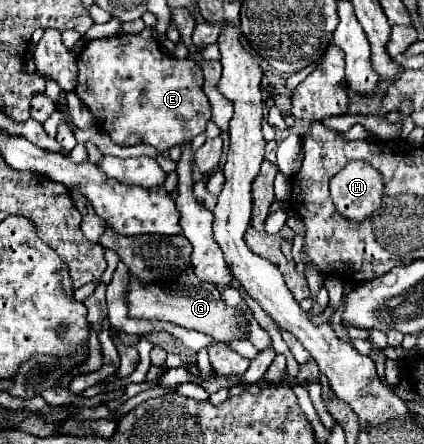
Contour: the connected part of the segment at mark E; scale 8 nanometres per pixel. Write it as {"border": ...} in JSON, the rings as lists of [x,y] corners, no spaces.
{"border":[[[149,28],[139,34],[115,34],[101,40],[91,40],[81,50],[77,66],[79,66],[79,80],[75,92],[95,116],[99,128],[105,130],[115,144],[119,146],[149,144],[159,152],[165,152],[171,146],[189,142],[199,132],[205,132],[211,112],[203,110],[211,110],[211,106],[201,90],[203,74],[199,66],[193,60],[179,60],[165,54],[159,42],[151,36]]]}

